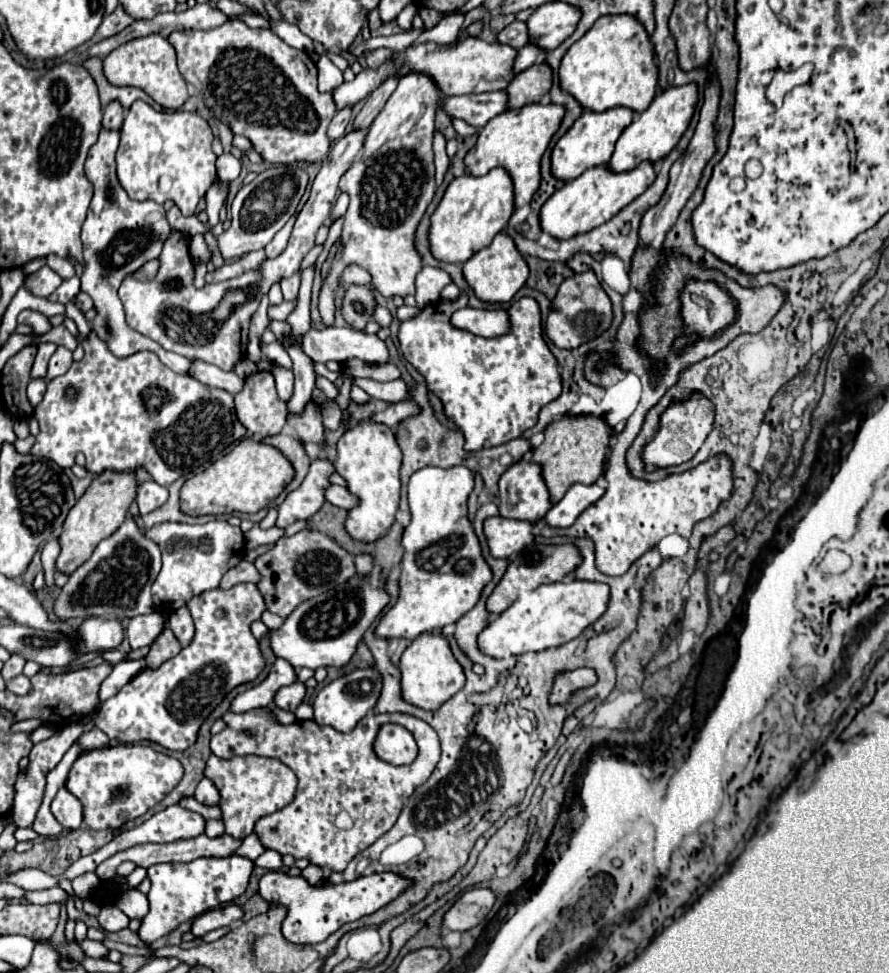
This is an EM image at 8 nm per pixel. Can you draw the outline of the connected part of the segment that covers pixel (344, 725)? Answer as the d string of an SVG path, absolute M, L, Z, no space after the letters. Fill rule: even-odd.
M375 667L355 669L353 673L335 679L333 683L325 685L315 697L315 703L313 703L315 721L319 725L329 725L341 733L353 731L357 721L375 707L381 687L383 687L383 675L379 675L379 671L375 671Z

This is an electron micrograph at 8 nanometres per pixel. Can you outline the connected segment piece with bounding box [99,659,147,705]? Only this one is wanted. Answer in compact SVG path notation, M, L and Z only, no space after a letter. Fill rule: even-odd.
M133 659L133 661L121 661L113 667L111 675L101 683L99 687L99 705L107 701L111 695L115 695L129 679L133 679L141 669L145 669L145 659Z

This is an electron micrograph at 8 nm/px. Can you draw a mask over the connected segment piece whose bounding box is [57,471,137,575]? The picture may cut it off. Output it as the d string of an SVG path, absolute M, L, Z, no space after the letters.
M103 471L99 473L87 491L77 499L75 507L67 513L63 523L63 531L59 537L61 553L57 557L57 569L61 573L71 575L79 565L83 565L99 541L107 539L127 517L129 505L135 501L137 495L137 477L133 471Z

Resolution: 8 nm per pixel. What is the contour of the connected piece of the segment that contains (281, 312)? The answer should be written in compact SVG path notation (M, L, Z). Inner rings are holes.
M283 301L281 305L269 305L267 309L267 315L269 315L269 321L283 321L291 311L293 311L293 301Z

